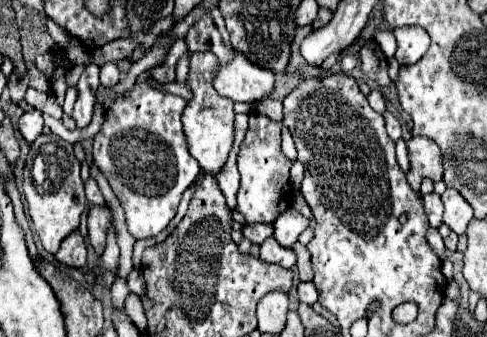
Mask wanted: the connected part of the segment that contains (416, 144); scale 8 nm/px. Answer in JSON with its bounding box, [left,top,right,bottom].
[406,136,442,194]

